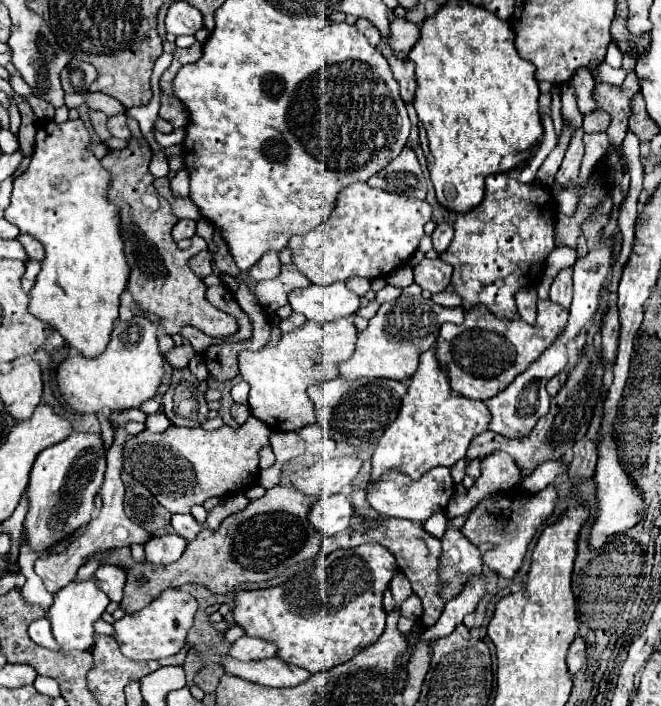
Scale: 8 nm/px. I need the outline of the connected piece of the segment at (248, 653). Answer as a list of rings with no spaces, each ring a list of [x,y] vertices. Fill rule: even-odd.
[[[243,635],[241,639],[237,639],[233,643],[233,647],[229,649],[229,655],[233,655],[239,661],[265,659],[265,657],[273,657],[275,653],[277,653],[277,645],[275,643],[269,643],[267,639],[249,637],[249,635]]]

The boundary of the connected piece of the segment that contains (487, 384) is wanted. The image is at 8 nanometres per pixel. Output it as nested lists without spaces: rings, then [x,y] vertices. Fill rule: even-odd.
[[[553,301],[537,303],[537,323],[527,325],[525,321],[497,319],[485,307],[473,307],[465,311],[465,321],[461,325],[443,323],[435,355],[439,367],[447,373],[449,385],[457,395],[467,399],[487,401],[501,393],[521,371],[527,369],[565,329],[569,311]]]

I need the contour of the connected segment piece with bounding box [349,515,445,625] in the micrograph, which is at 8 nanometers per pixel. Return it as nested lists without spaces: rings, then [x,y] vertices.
[[[353,515],[349,529],[351,529],[351,547],[375,541],[395,555],[401,573],[411,581],[413,593],[423,601],[421,619],[433,625],[445,607],[445,599],[441,599],[439,595],[441,577],[437,575],[437,563],[441,563],[441,541],[433,537],[431,533],[427,533],[421,525],[415,525],[413,521],[407,521],[407,519],[385,519],[383,523],[377,523],[377,525],[365,525],[359,517]]]

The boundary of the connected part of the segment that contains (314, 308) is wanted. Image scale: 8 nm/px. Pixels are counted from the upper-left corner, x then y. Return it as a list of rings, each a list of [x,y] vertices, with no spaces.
[[[341,281],[325,287],[309,285],[307,289],[295,289],[289,293],[289,303],[295,313],[317,323],[349,317],[359,309],[359,297]]]

